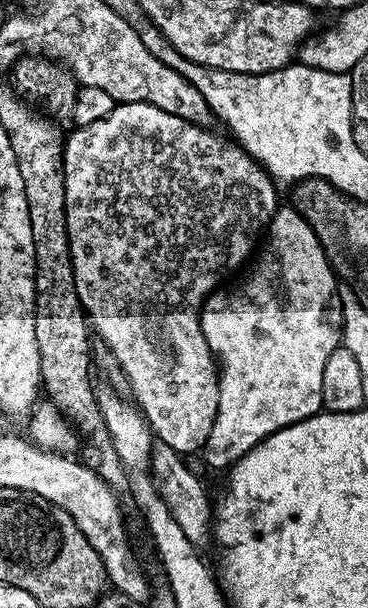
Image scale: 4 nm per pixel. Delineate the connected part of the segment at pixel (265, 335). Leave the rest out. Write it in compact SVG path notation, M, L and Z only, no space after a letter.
M285 205L278 206L277 212L274 213L273 219L270 223L267 224L267 234L263 239L263 247L265 243L265 252L261 255L261 260L257 263L257 268L242 281L238 287L233 287L230 291L225 291L226 289L218 289L213 292L212 295L208 295L205 298L204 303L201 305L201 328L203 329L203 337L207 337L207 345L210 349L213 350L214 356L219 364L219 378L217 384L219 385L219 409L215 413L215 425L211 425L211 433L207 437L203 448L203 456L205 455L205 463L209 467L222 467L222 469L228 469L237 462L238 459L241 459L245 454L254 447L256 443L261 442L262 439L265 439L268 435L275 434L279 429L284 427L290 427L293 423L298 423L304 419L309 419L311 416L318 414L322 410L321 406L321 394L323 393L323 365L327 365L327 357L331 357L331 353L339 346L343 339L343 324L341 322L341 297L339 294L339 280L333 270L333 266L329 263L329 258L325 255L325 250L323 245L319 241L319 237L314 233L313 227L307 220L305 216L301 214L300 210L296 206L290 205L290 207L285 207Z

